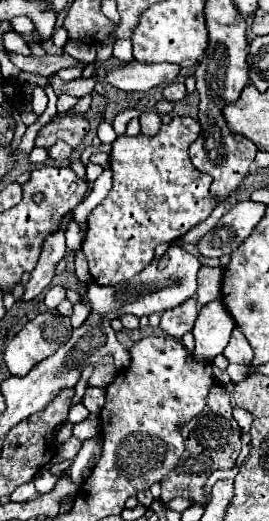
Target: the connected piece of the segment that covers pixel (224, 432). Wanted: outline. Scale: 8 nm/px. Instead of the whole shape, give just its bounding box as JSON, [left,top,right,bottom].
[161,385,241,505]

